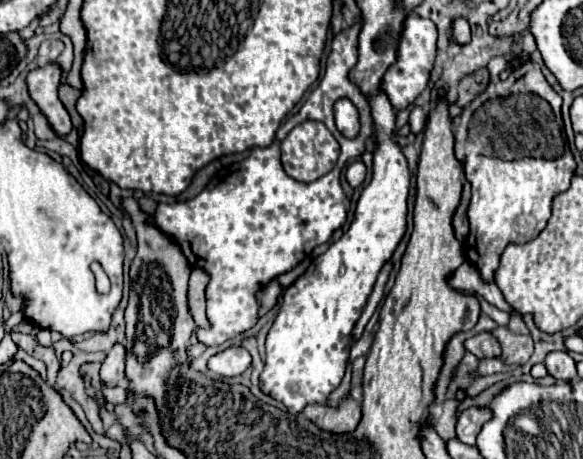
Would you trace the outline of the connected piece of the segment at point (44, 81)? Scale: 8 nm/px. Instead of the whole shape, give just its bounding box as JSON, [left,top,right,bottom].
[26,64,72,136]

